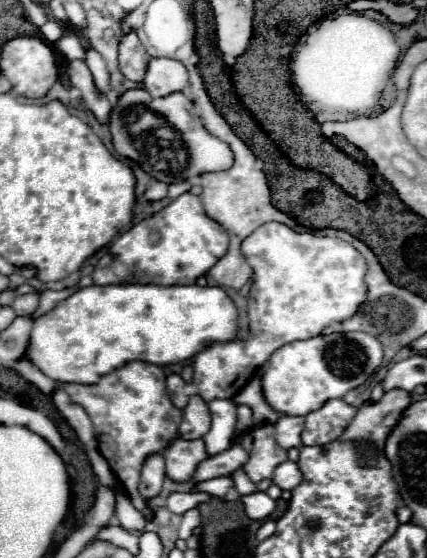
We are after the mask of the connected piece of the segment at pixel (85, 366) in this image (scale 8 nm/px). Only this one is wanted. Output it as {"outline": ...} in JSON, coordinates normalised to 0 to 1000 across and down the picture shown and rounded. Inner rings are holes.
{"outline":[[[297,509],[297,513],[208,513],[208,516],[190,516],[185,523],[176,523],[171,530],[162,530],[157,538],[138,541],[124,556],[115,556],[110,563],[91,566],[77,577],[77,595],[73,595],[73,616],[63,624],[63,642],[73,642],[119,681],[133,685],[180,685],[180,688],[218,688],[227,685],[237,674],[255,670],[260,663],[269,663],[274,656],[288,656],[293,649],[311,649],[311,645],[335,645],[335,649],[354,649],[368,656],[386,656],[386,652],[419,652],[429,645],[452,642],[471,624],[485,624],[504,613],[541,613],[555,606],[560,595],[560,556],[550,548],[550,541],[536,534],[536,527],[518,516],[518,513],[368,513],[368,509]]]}

